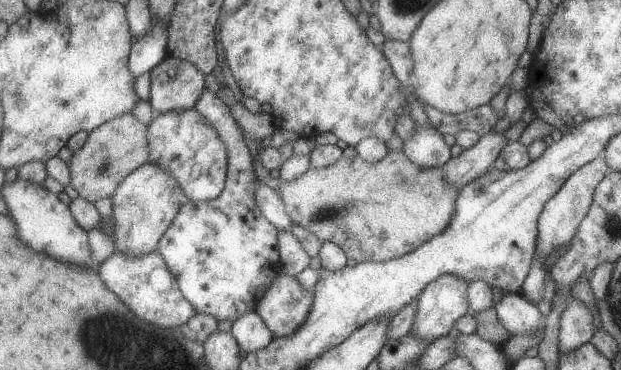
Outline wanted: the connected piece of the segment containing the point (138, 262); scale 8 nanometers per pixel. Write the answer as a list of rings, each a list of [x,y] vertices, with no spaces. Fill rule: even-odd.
[[[156,249],[142,256],[126,256],[113,251],[96,269],[105,287],[145,323],[175,330],[195,315],[193,306],[181,295],[175,278]]]

